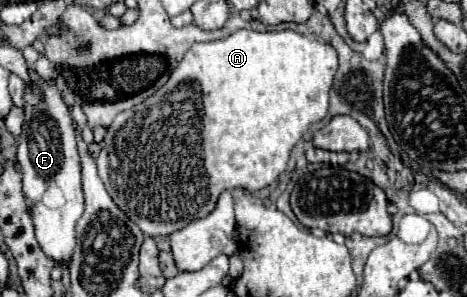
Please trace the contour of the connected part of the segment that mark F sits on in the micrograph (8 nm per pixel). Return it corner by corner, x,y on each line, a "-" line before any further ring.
34,70
30,72
32,80
42,88
44,96
36,96
32,94
28,88
24,92
24,126
22,126
22,134
20,134
20,144
18,144
18,164
22,170
22,190
26,196
26,206
28,212
32,216
34,222
34,232
36,232
36,240
42,248
42,252
56,260
56,262
68,262
72,258
74,246
76,246
76,232
74,226
80,220
82,212
84,212
84,194
82,194
82,184
80,184
80,158
78,158
78,150
76,150
76,134
74,134
74,120
70,118
70,110
64,104
64,100
60,98
60,92
56,88
54,82
44,82

